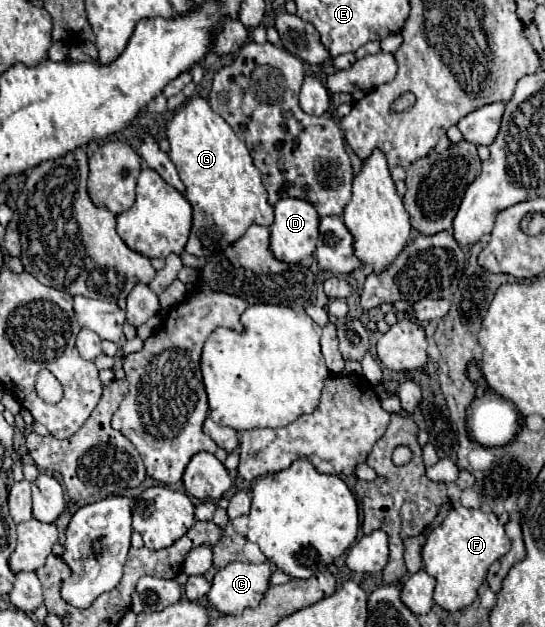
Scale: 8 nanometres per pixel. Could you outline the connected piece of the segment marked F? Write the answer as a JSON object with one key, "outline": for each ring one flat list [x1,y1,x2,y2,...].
{"outline":[[455,505,445,521,427,535,423,547,423,569,437,581,433,595,435,603,445,611,461,611,469,607,475,601,477,589,485,581,491,563,503,557,509,547,511,541,493,513]]}

